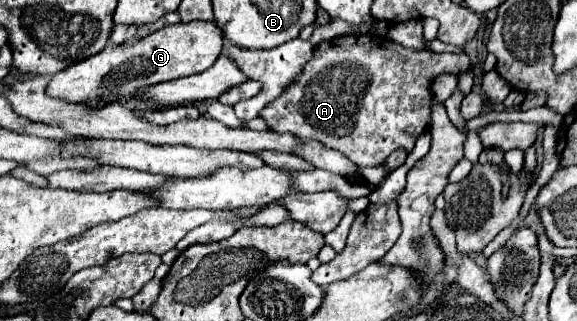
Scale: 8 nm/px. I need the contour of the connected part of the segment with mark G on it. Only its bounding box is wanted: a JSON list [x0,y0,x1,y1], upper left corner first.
[48,21,224,107]

